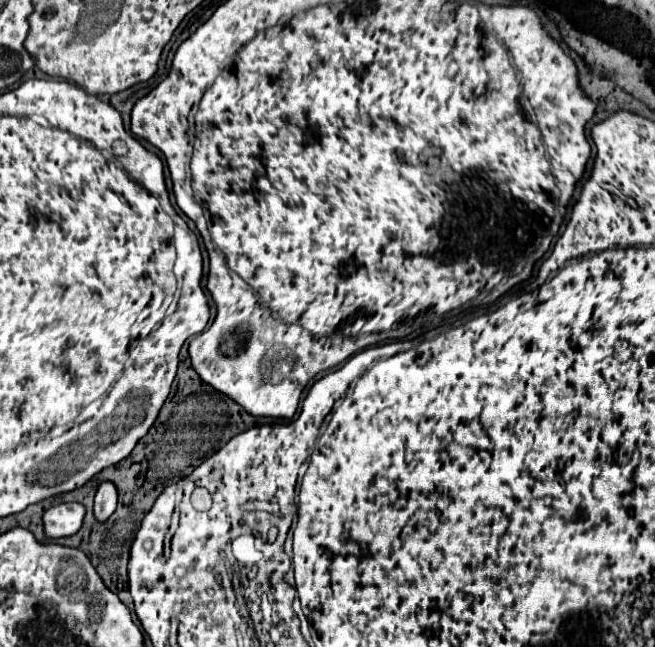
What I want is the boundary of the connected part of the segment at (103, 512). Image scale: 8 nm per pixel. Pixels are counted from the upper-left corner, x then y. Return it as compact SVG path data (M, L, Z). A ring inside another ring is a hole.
M101 483L95 495L95 507L93 507L93 515L99 523L105 523L113 511L117 507L117 489L113 483Z

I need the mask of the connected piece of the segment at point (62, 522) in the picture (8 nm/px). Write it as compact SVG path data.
M59 503L45 511L43 515L43 527L45 537L59 539L59 537L71 537L81 529L85 517L85 507L81 503Z

